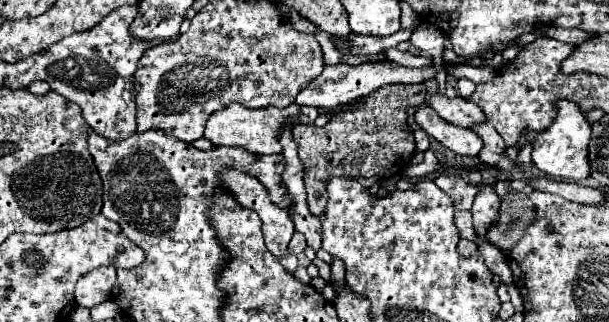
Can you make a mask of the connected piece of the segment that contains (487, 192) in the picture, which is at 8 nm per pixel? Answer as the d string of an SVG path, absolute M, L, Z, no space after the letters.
M479 183L479 193L475 197L471 213L473 213L473 227L481 239L487 239L485 231L489 229L489 223L493 223L493 219L497 219L499 205L501 205L501 199L497 197L493 185Z

